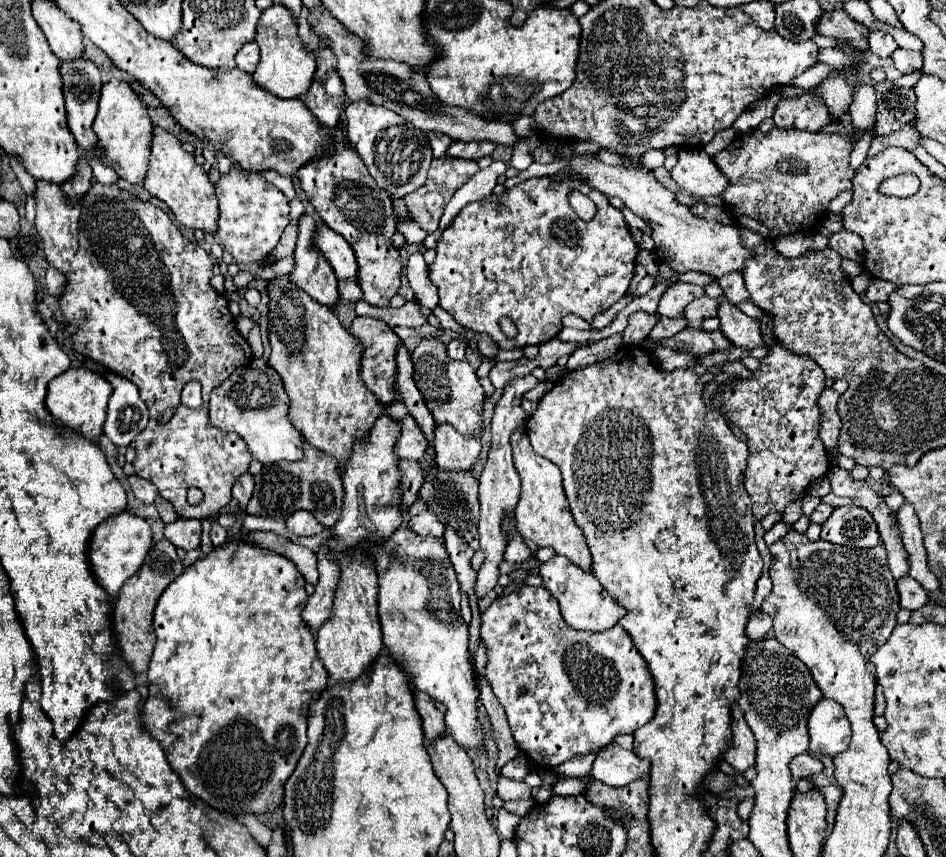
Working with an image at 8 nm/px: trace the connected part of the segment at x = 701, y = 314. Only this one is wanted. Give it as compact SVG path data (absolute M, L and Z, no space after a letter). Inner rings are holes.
M701 296L685 308L685 318L689 326L701 326L705 318L713 318L713 316L717 316L717 300L709 296Z

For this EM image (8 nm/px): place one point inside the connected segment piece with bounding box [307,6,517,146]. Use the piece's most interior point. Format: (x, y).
(388, 83)

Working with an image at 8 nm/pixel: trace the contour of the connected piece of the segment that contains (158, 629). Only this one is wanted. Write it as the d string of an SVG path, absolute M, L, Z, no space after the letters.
M229 538L225 546L215 548L209 556L203 556L195 564L185 568L185 572L165 588L165 592L161 594L161 598L155 606L153 630L157 636L157 644L155 644L155 650L151 656L149 672L147 672L149 696L147 696L145 704L141 706L141 724L155 740L159 740L169 764L179 774L185 788L193 796L197 796L199 800L203 800L205 804L209 804L211 808L215 808L223 814L243 818L245 814L275 812L283 802L283 786L289 780L289 776L293 774L297 760L301 758L301 754L307 746L305 732L307 732L307 722L309 722L309 706L327 688L329 674L323 668L321 660L317 658L315 636L301 618L301 610L303 610L305 602L307 602L305 580L299 574L299 570L295 568L295 564L291 564L291 560L281 558L275 552L267 552L267 550L249 546L243 538Z

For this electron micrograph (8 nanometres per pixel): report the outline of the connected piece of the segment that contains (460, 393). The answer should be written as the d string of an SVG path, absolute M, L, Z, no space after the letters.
M421 340L411 352L415 364L415 384L423 392L425 404L437 424L451 424L463 436L483 436L483 402L485 392L479 384L475 368L467 360L453 360L445 352L441 340Z

